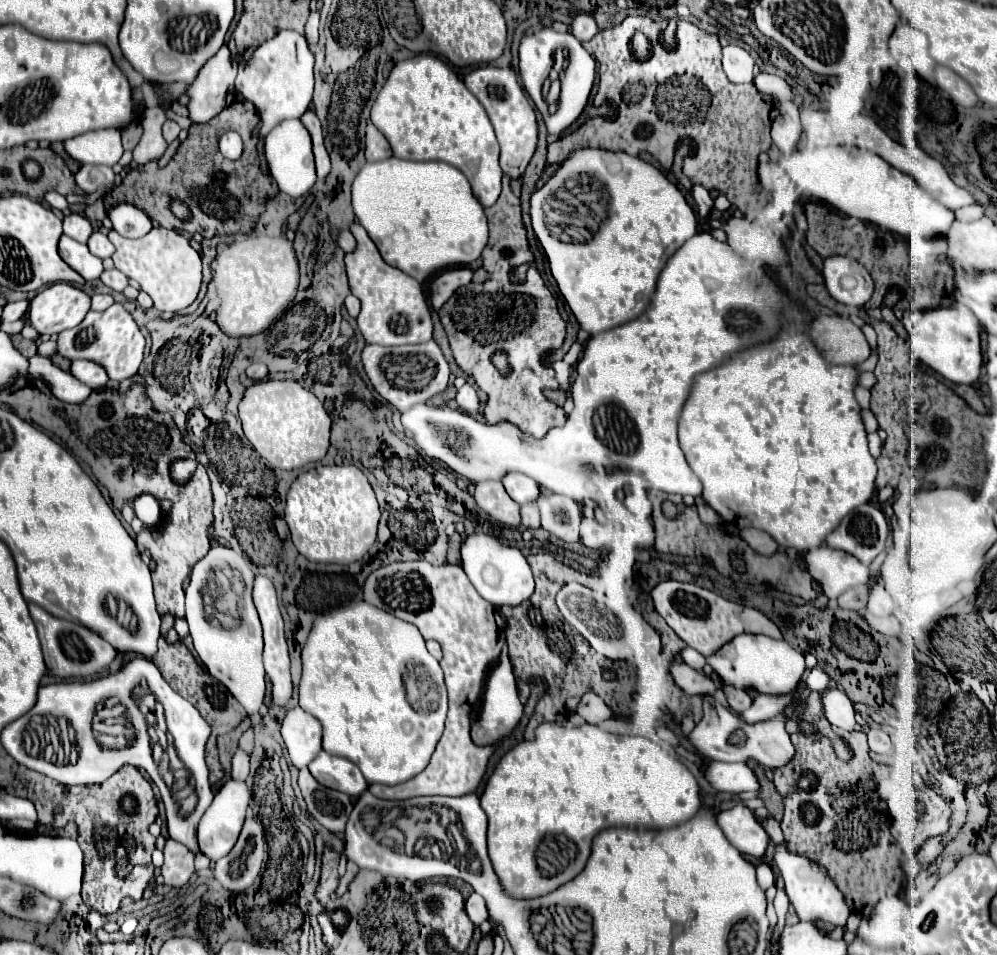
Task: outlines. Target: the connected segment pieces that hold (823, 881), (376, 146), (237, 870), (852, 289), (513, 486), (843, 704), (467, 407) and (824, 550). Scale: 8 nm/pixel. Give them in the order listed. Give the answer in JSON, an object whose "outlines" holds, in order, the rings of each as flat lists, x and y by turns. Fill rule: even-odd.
{"outlines":[[[780,844,776,846,774,862,776,862,778,870,782,872,782,878,786,882,786,894,788,894,790,904,794,906,800,920,808,920,808,922,824,920,824,922,832,922,834,926,840,926,840,928,846,926,846,920,848,920,848,916,852,911,848,910,840,890,834,886,834,882,824,872,824,868,820,868,816,862,812,862,812,860,808,860,804,856,788,852]],[[370,120,366,124,366,150,364,150,364,154,366,154,368,162,386,160,392,156,388,140,384,138,384,134,378,128,374,128,374,124]],[[250,808,244,820,238,842,228,856,216,862,212,876,224,890,244,892,262,874,262,860,266,852,266,838,256,808]],[[828,256,824,258,824,282,836,302,862,308,874,292,874,282,868,270,854,258]],[[508,472,502,478,502,484,506,488,506,492,510,494,510,498,518,504,526,504,526,502,534,502,540,496,540,486,528,478,526,474,518,474,518,472]],[[828,688,828,690,820,692,820,696,822,696,824,715,831,725,844,730,855,729,854,704,850,704,850,698,842,690]],[[464,384,460,390,458,390,458,396,456,396,456,402,458,406,470,414,470,416,478,416,480,414,480,400,476,396,476,390,470,386,470,384]],[[820,546,804,554,806,572,822,586,824,594,834,600,848,588,868,582,868,566,854,560,848,552]]]}

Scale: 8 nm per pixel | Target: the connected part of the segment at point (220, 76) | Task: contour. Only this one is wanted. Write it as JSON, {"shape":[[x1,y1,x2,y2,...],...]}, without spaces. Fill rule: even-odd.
{"shape":[[222,46,214,58,200,68,194,84,190,84,188,118,192,124,208,122,224,110,228,88,236,78,236,66,232,64,230,50]]}

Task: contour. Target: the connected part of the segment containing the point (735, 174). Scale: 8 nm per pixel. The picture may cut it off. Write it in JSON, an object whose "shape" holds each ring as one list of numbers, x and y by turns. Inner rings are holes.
{"shape":[[628,16,622,24,598,32,590,42,584,44,584,48,596,58,596,62,606,66,600,72,598,92,592,100,594,106,604,104,606,112,604,112,604,116,594,116,594,118,586,120,584,126,580,126,572,134,552,142,548,146,548,152,550,152,548,164,558,164,574,148,588,146,588,148,622,150,630,156,638,156,638,150,646,150,666,170,670,170,674,164,674,152,676,152,678,142,688,138,688,140,692,140,694,150,692,150,692,154,688,154,684,158,682,172,690,178,690,182,700,184,708,190,718,190,718,192,726,194,730,204,734,204,744,216,752,216,758,210,762,210,770,200,770,194,758,182,756,166,758,166,758,154,766,152,772,144,772,140,770,140,772,104,768,100,764,100,764,94,760,94,754,84,732,84,726,78,726,74,722,70,722,48,720,48,716,34,708,34,694,24,682,24,682,32,680,32,680,22,678,22,676,36,674,36,676,46,670,50,670,48,664,48,660,44,660,34,666,30,666,24,668,24,666,20,654,22,654,20,644,18,644,16],[634,32,642,32,652,42,652,56,648,60,636,60,632,56,630,40,632,40],[680,44,686,48,686,54,690,56,690,60,680,58],[642,126,650,128,648,138,636,136,638,128,642,128]]}

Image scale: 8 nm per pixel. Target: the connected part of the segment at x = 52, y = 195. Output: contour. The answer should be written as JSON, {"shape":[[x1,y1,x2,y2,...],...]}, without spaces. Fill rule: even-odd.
{"shape":[[46,192,44,202,48,202,48,204,50,204,52,208,56,208,56,210,62,210,62,212,68,210,68,202,66,202,66,198,64,198,62,194,58,194,58,192]]}

